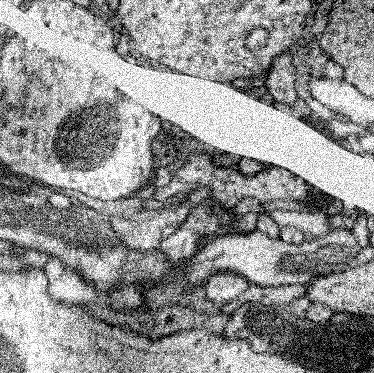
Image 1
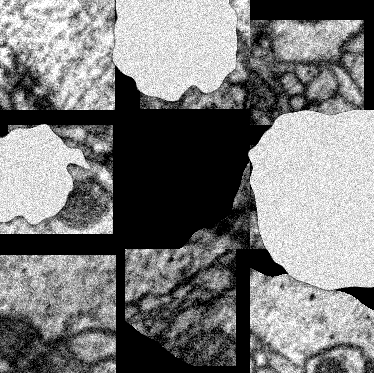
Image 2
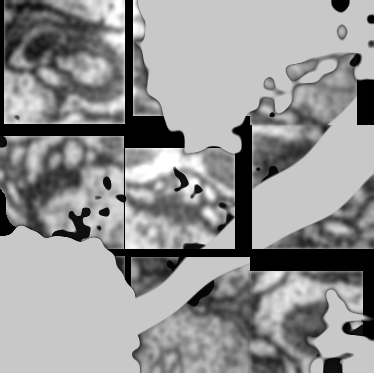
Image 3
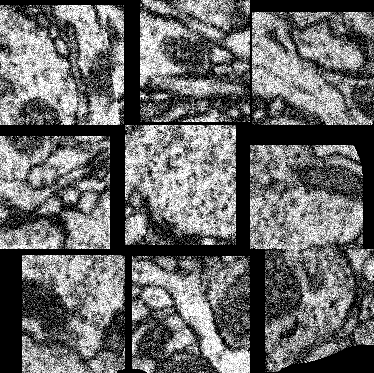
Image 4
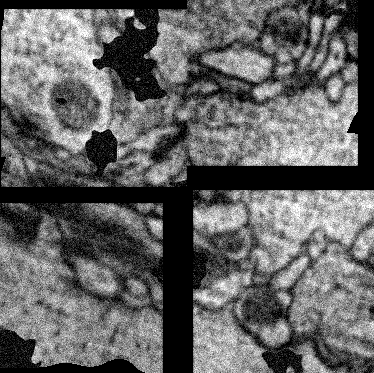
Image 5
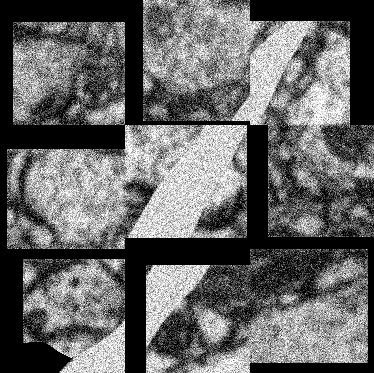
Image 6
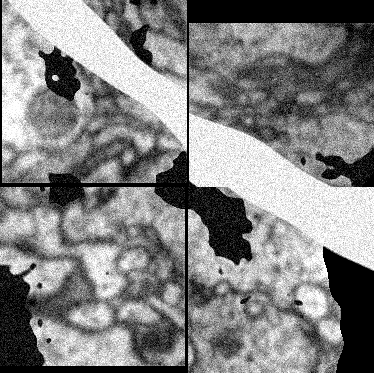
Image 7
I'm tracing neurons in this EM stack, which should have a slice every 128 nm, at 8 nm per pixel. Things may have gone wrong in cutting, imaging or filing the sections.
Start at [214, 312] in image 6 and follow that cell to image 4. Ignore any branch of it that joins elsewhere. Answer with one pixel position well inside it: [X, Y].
[154, 298]

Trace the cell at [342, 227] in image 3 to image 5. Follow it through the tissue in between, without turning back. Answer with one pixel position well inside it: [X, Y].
[220, 218]

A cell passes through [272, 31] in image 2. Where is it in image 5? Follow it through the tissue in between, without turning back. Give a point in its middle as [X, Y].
[137, 287]

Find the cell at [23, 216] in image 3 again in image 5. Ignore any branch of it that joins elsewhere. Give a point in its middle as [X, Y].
[334, 87]

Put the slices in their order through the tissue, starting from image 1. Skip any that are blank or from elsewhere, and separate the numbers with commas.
1, 3, 6, 5, 2, 7, 4

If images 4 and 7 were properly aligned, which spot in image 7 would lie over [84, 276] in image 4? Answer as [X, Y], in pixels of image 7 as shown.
[42, 277]

